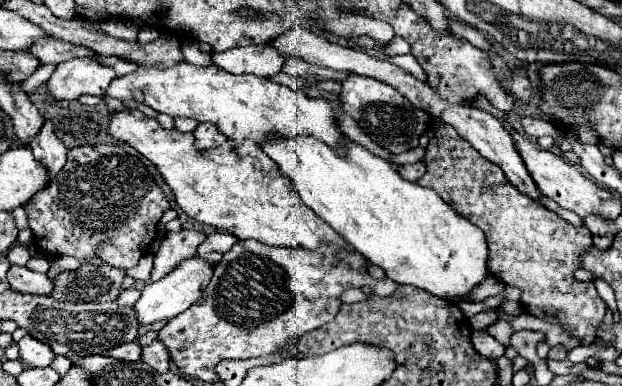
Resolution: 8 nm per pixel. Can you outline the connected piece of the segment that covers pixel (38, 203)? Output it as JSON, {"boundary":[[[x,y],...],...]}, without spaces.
{"boundary":[[[96,144],[96,146],[78,146],[68,152],[64,168],[58,176],[44,188],[34,194],[26,214],[28,226],[34,232],[34,246],[48,256],[74,256],[80,262],[86,262],[98,256],[102,262],[128,270],[138,264],[138,260],[150,250],[150,244],[156,238],[156,226],[162,214],[170,208],[164,192],[156,186],[154,178],[146,166],[116,144]]]}

